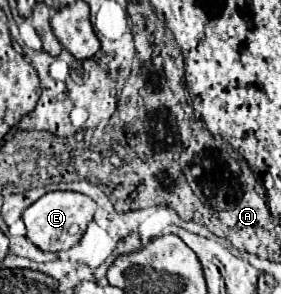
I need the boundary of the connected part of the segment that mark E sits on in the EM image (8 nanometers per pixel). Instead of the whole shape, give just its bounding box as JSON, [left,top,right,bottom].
[22,191,96,251]

